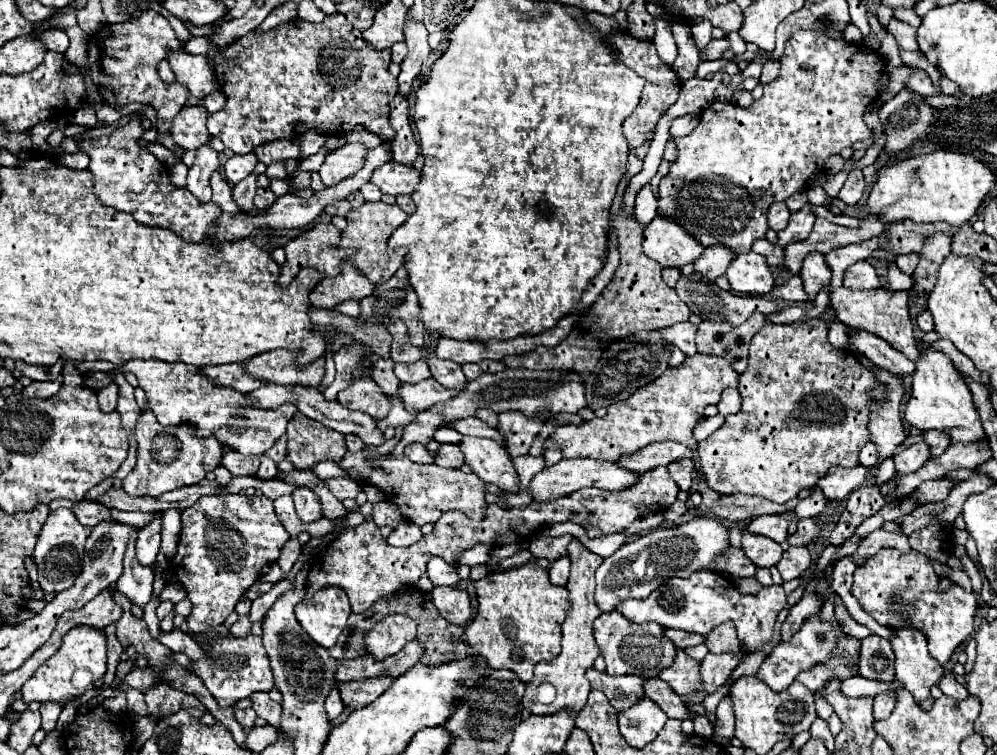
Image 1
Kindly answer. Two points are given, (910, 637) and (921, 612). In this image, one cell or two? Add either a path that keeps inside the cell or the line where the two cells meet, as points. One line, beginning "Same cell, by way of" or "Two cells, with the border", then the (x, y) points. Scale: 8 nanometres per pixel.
Two cells, with the border (893, 629), (911, 625), (922, 630), (928, 638), (929, 654), (935, 660), (938, 660), (941, 666), (946, 668)

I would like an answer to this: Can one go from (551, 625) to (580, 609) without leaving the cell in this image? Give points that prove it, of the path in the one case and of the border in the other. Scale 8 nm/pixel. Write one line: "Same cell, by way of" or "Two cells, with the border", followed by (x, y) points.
Two cells, with the border (526, 683), (531, 682), (536, 665), (539, 665), (541, 662), (552, 662), (560, 654), (561, 626), (570, 608), (568, 590), (565, 587)

